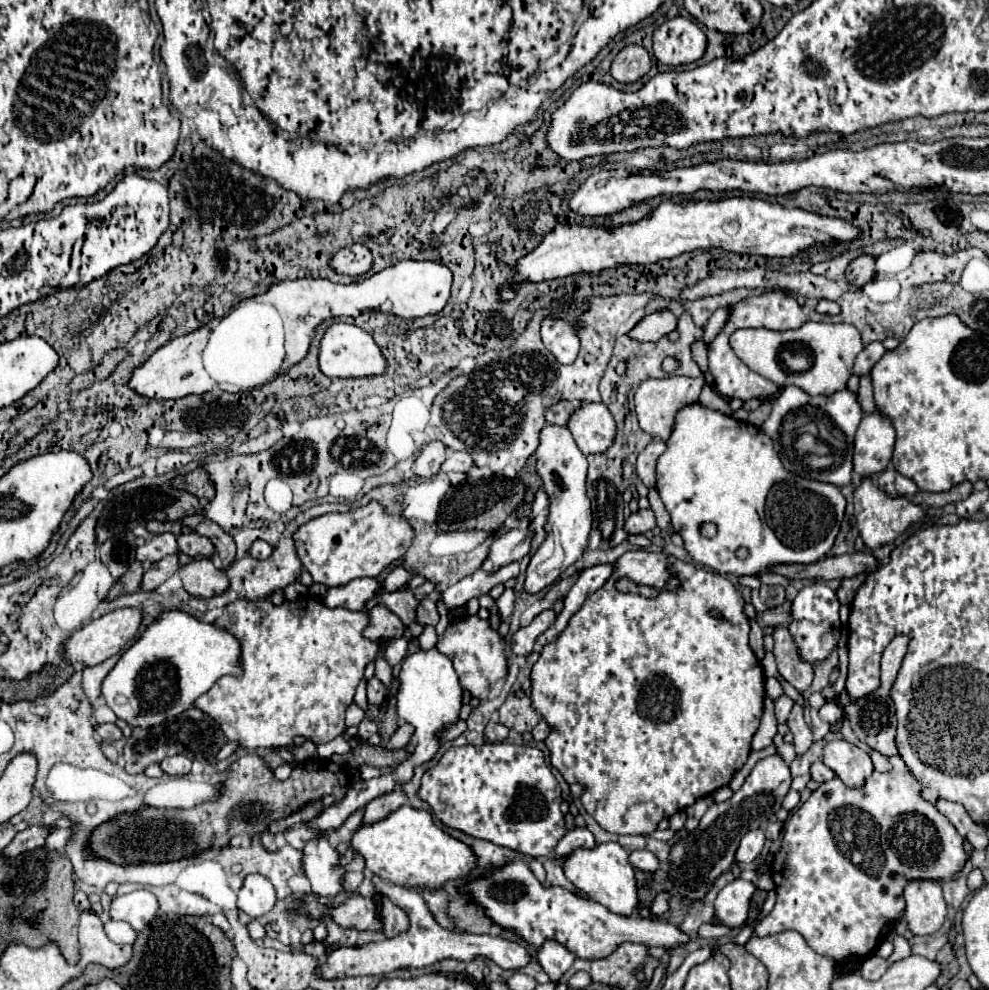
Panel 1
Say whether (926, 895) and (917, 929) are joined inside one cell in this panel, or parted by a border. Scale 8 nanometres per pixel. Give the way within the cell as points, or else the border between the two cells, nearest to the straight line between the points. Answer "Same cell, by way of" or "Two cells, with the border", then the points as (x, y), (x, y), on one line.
Same cell, by way of (925, 909)

